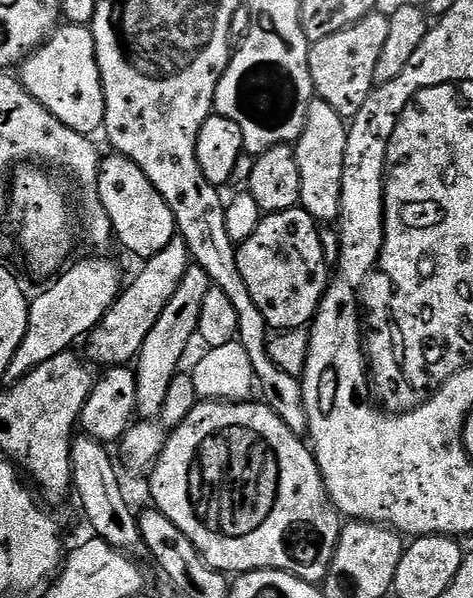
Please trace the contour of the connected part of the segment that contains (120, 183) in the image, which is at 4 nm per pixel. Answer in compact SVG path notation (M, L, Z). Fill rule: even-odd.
M116 152L110 155L110 158L108 155L101 163L95 196L100 199L107 216L111 216L116 241L121 241L135 257L147 260L155 256L155 252L167 248L167 244L171 244L171 240L178 237L175 216L167 200L163 200L151 180L147 180L139 164Z

